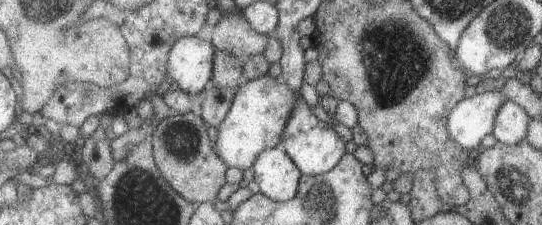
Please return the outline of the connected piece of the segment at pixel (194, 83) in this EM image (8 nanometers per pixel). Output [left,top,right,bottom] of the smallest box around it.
[168,36,216,93]

